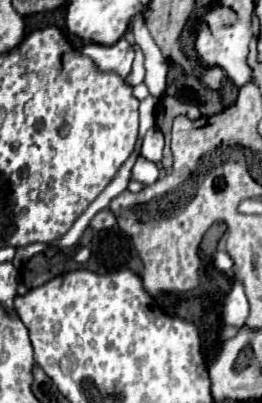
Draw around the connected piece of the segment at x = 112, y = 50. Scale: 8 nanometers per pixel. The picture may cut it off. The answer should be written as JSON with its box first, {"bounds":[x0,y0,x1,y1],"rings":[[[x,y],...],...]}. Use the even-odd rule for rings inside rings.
{"bounds":[78,38,134,76],"rings":[[[120,38],[112,46],[84,44],[82,48],[78,48],[78,52],[88,56],[100,72],[116,72],[120,76],[126,76],[130,72],[134,60],[134,50],[124,38]]]}

